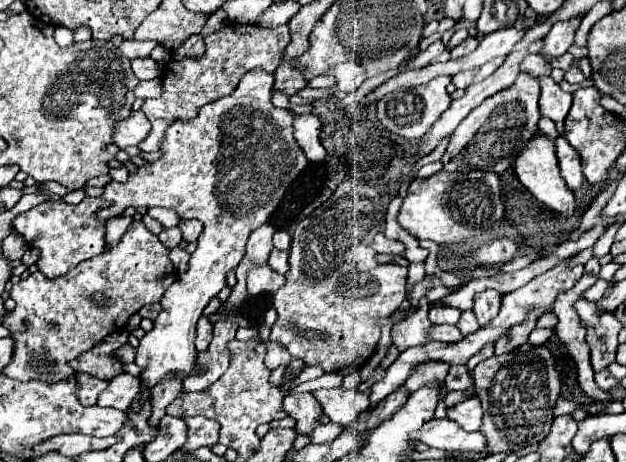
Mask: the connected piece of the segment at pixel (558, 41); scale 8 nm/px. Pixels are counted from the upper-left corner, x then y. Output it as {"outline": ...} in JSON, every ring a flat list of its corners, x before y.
{"outline":[[568,19,568,23,556,23,550,33,544,37,544,49,542,49,542,57,550,59,550,57,558,57,564,55,568,51,568,47,572,47,574,43,574,33,578,31,582,19]]}

